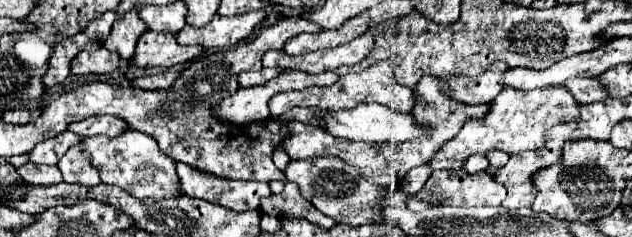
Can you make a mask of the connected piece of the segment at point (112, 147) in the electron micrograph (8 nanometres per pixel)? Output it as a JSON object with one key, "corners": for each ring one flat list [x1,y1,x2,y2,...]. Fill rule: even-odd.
{"corners":[[128,129,120,137,86,137,80,141,80,149,90,157,94,169,98,169,102,183,118,185,132,197,174,197,180,193,176,175,176,161,158,149,154,137]]}

